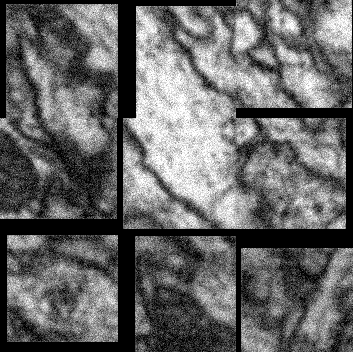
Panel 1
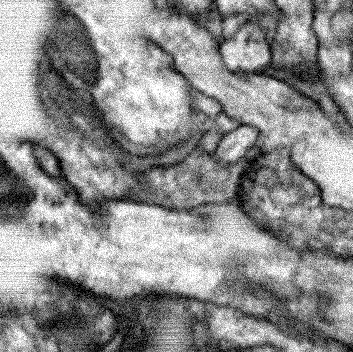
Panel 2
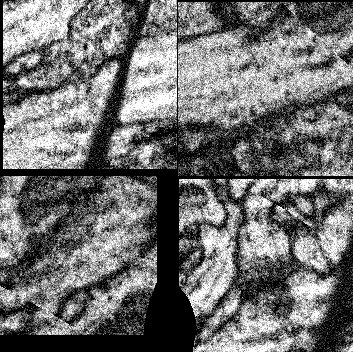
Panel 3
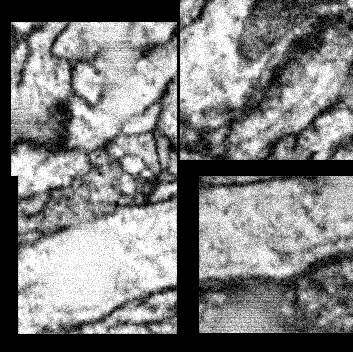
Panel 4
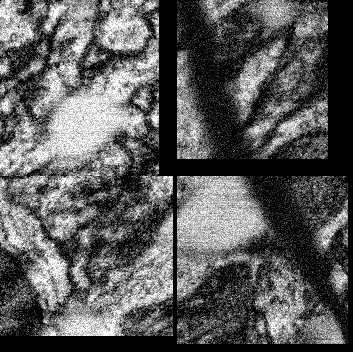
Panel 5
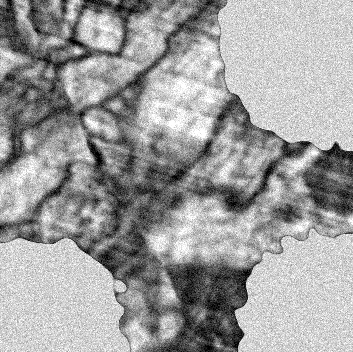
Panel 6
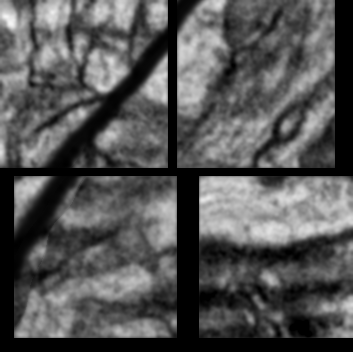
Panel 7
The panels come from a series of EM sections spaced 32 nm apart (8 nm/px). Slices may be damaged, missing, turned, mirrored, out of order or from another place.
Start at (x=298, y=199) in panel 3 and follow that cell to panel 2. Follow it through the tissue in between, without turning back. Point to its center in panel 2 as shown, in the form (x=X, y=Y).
(x=230, y=24)

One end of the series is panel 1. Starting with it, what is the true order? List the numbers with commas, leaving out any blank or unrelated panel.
1, 5, 6, 7, 2, 3, 4

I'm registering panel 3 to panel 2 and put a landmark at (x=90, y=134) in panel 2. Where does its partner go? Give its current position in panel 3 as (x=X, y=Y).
(x=29, y=275)

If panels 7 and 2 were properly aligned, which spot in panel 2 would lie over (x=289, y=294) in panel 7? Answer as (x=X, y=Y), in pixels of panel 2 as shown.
(x=85, y=335)

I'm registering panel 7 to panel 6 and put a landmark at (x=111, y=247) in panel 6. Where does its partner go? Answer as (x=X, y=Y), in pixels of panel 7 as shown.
(x=108, y=184)

